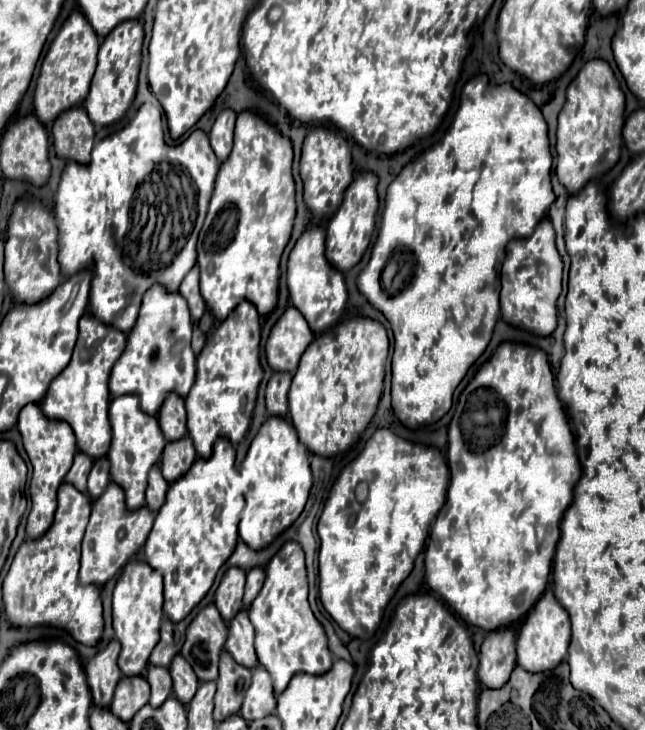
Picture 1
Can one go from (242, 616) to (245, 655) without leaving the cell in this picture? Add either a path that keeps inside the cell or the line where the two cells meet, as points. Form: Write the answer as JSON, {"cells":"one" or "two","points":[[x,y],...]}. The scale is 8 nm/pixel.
{"cells":"one","points":[[246,633]]}

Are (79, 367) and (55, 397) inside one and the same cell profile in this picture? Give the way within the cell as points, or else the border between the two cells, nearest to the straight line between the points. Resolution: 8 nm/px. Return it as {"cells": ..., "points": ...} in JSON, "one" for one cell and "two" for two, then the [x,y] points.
{"cells":"one","points":[[73,385]]}

